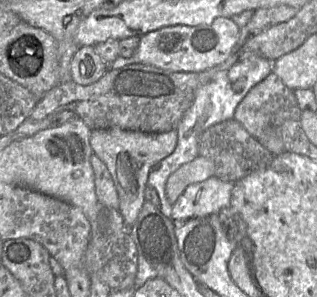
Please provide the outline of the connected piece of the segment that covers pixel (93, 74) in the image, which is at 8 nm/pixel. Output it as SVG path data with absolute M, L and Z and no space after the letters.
M81 46L71 60L70 69L74 82L89 85L104 75L108 65L95 52L94 46Z

